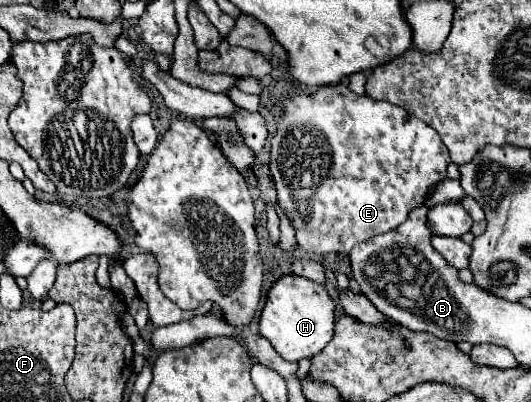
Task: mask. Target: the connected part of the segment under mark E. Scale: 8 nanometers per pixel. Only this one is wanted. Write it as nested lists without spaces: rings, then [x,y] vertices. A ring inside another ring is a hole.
[[[328,85],[328,87],[320,87],[314,95],[298,95],[292,99],[286,99],[282,105],[282,119],[276,127],[276,133],[270,141],[272,153],[270,153],[270,171],[276,179],[276,191],[278,191],[278,203],[282,205],[282,209],[286,211],[286,215],[290,217],[292,225],[296,227],[296,241],[300,247],[304,247],[310,253],[316,255],[326,255],[326,253],[340,253],[340,251],[350,251],[356,243],[368,241],[374,235],[386,233],[390,229],[396,229],[400,223],[404,223],[408,219],[408,213],[422,205],[430,193],[430,189],[446,179],[446,167],[450,165],[450,155],[448,149],[444,147],[444,143],[440,141],[438,133],[422,123],[420,119],[412,117],[410,113],[406,113],[402,107],[398,105],[388,105],[386,101],[374,101],[366,95],[356,95],[352,93],[346,85]]]

